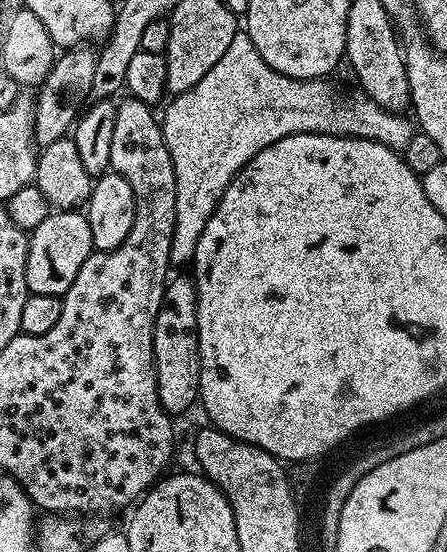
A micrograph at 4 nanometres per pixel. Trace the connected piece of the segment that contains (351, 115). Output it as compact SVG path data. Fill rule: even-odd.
M238 30L237 36L231 41L231 46L227 48L227 53L223 53L223 57L219 57L219 61L215 61L212 69L207 69L207 77L203 77L203 81L199 81L199 85L195 85L191 89L187 89L181 95L174 95L168 100L169 108L165 111L165 119L160 120L161 132L165 138L167 149L171 153L171 161L175 165L175 233L171 241L171 253L169 254L170 264L174 268L192 264L193 254L195 253L195 245L199 245L199 236L202 235L203 229L207 229L207 221L211 217L211 213L215 213L215 209L219 205L219 201L223 197L225 190L229 188L229 182L245 168L259 153L263 153L263 149L267 149L271 145L275 145L275 141L283 141L283 137L288 135L346 135L349 139L366 139L367 141L375 141L379 145L387 145L387 149L398 153L404 153L407 149L407 141L411 141L411 137L415 134L414 124L411 122L408 114L399 111L388 111L379 105L375 105L375 101L371 101L363 93L357 93L352 99L349 95L340 95L333 87L315 87L312 82L303 79L292 79L284 76L283 73L276 72L270 67L259 55L259 51L255 47L251 37L248 36L246 30Z

